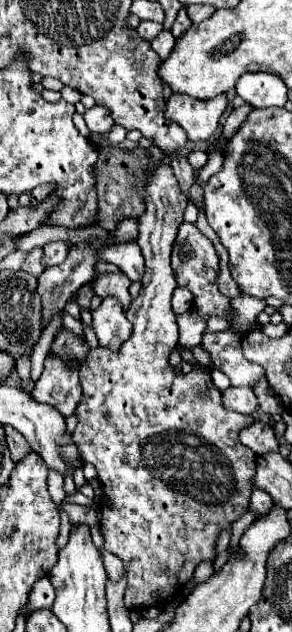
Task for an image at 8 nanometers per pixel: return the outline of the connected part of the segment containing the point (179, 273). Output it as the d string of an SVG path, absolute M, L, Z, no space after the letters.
M183 222L179 226L179 234L175 238L175 244L173 244L173 254L171 254L171 268L175 272L175 280L177 280L177 286L183 286L187 288L191 294L193 294L193 306L197 310L197 314L207 320L211 316L219 316L223 318L227 324L229 324L229 330L233 332L239 332L239 334L247 334L247 332L253 332L259 328L259 324L251 324L245 332L241 330L235 330L233 324L231 324L231 318L235 316L233 308L231 308L231 298L227 298L225 294L219 292L217 288L217 276L219 276L219 254L215 250L215 246L211 244L211 240L201 234L201 230L191 224L191 222Z

